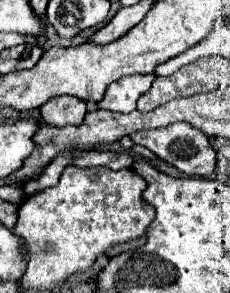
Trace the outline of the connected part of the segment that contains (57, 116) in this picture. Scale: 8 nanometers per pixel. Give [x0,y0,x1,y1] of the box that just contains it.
[41,96,87,126]

